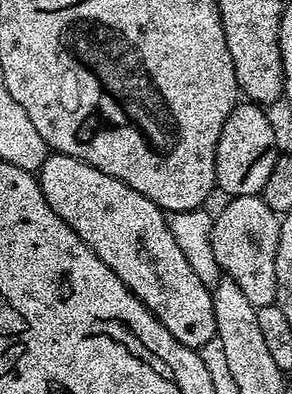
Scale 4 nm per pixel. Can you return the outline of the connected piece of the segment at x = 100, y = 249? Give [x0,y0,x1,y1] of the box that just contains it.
[38,152,217,351]

